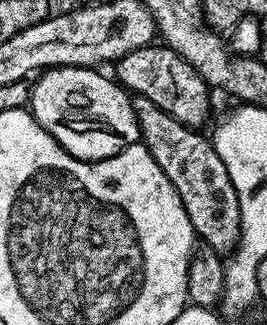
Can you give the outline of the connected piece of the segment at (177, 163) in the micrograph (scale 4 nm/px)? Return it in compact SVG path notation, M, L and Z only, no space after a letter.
M132 96L134 114L138 118L140 140L148 147L154 162L162 166L162 174L170 178L170 186L178 190L186 218L190 218L193 233L215 252L231 254L240 240L240 207L234 182L226 170L226 162L218 158L218 150L203 131L188 128L178 118L170 118L166 110L154 106L150 98Z

